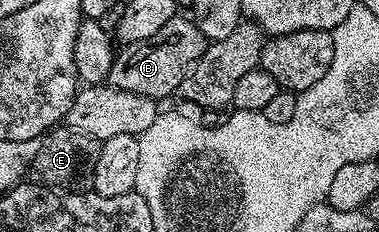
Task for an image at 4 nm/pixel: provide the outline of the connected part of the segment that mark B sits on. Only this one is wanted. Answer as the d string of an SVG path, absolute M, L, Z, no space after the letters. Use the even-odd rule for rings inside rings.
M178 16L167 20L167 24L163 24L163 28L155 32L155 36L132 43L128 49L121 48L116 51L107 79L108 85L127 92L135 92L139 96L164 100L168 94L169 97L176 95L179 84L203 56L206 45L207 40L203 32L199 32L192 17Z

